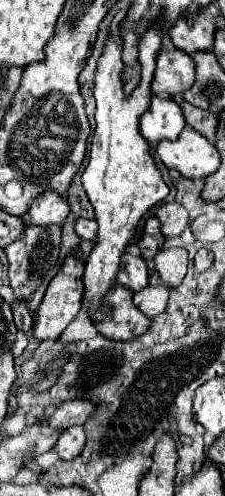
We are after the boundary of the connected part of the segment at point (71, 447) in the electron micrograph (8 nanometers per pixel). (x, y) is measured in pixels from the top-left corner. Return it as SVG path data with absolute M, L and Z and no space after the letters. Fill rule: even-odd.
M71 426L59 436L53 450L59 454L61 460L73 460L75 456L81 454L83 446L85 446L85 430L83 430L83 426Z

